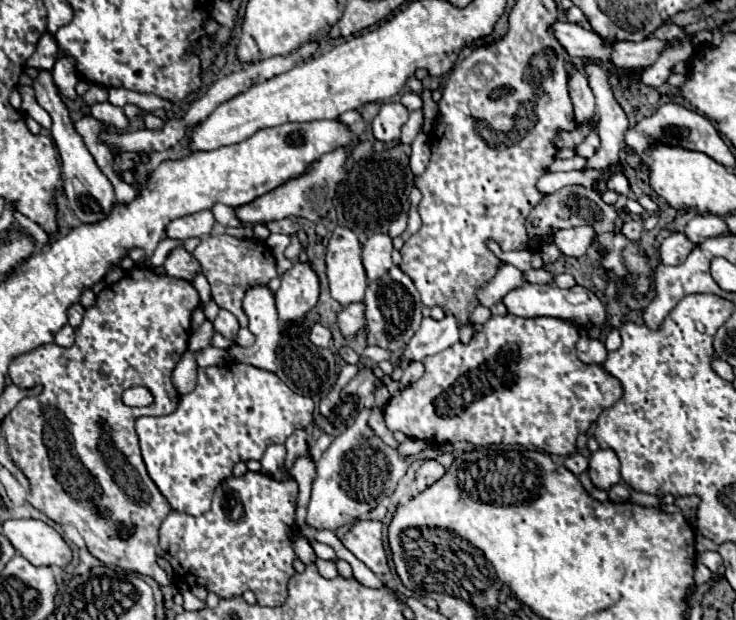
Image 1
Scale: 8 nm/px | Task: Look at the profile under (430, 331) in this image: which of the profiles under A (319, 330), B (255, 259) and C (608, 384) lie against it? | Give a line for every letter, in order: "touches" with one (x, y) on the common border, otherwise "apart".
A: apart
B: apart
C: touches (440, 351)

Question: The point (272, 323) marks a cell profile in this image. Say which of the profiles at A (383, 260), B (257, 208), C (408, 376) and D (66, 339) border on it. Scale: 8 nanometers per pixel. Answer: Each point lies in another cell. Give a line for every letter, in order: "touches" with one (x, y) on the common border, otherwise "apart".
A: apart
B: apart
C: apart
D: apart

